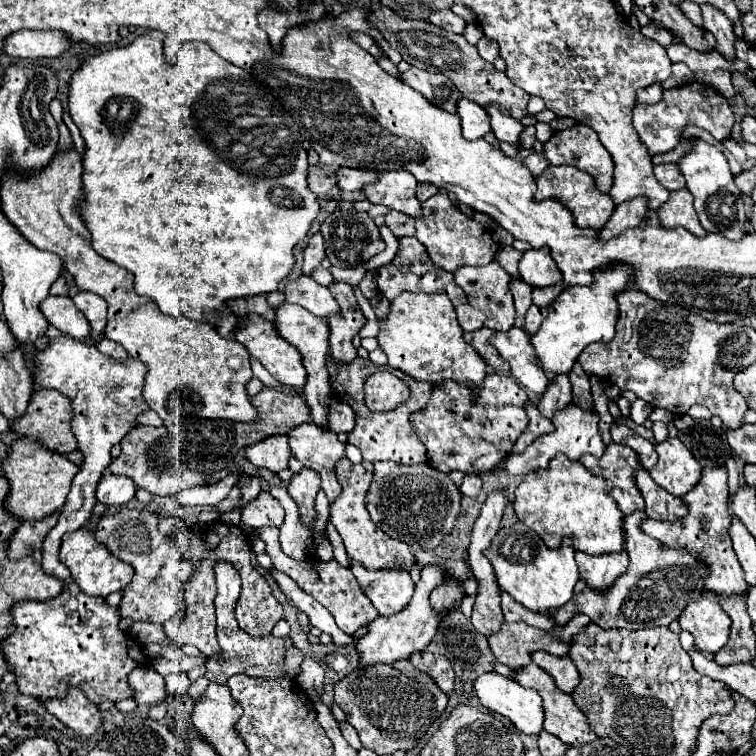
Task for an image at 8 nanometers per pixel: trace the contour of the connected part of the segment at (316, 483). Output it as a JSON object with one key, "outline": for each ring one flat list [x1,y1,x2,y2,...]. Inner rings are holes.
{"outline":[[301,469,299,473,293,475,293,479,287,485,287,493,293,497,293,501,297,503,299,509,299,521,313,531,315,529,315,519,317,519,317,511,315,511,315,493,321,487,321,479,317,477,317,473,313,469]]}

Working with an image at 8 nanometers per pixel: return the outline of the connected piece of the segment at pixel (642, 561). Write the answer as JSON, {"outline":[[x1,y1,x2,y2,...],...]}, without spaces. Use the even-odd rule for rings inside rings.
{"outline":[[643,511,625,517,629,551,627,571,621,573,617,581,605,591,585,587,581,593,575,593,567,605,559,609,549,609,549,617,553,617,557,627,565,627,577,613,587,615,601,629,645,629,669,625,675,617,681,615,689,601,703,595,705,565,701,565,701,561,695,561,687,553,665,549,665,545,641,533,639,525,643,519]]}

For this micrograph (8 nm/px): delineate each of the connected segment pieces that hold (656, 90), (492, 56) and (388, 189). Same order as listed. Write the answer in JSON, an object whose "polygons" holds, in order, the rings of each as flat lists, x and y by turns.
{"polygons":[[[653,83,647,93,643,93,643,91,639,93,639,103,657,103,661,99,661,93,663,93,661,83]],[[487,37,479,39,477,49,479,49,479,55,481,55,485,61,489,61,489,63,493,63,493,61,499,57,497,43,495,43,495,41,491,41,491,39,487,39]],[[383,171,377,181,363,187,369,203,385,205,409,217,421,217,421,203,415,197,417,179,405,171]]]}

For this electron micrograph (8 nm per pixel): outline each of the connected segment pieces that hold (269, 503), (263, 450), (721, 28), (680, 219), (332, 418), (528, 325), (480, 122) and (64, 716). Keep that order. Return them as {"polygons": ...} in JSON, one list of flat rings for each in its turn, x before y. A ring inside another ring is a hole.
{"polygons":[[[261,491,257,499,245,505,241,513,241,523,255,529,261,529,267,525,279,527,283,523,283,517,285,517,285,511,279,505,279,501,269,491]],[[271,435,271,437,265,437,263,441,247,445,245,457,255,467,267,467,273,473,287,469,287,461,291,457,287,435]],[[701,5,703,11,703,19,705,19,705,29,711,31,717,37,717,51,723,53,723,57,727,59,735,59,735,35,733,35,733,25,729,21,729,17,725,17,725,13,721,13,717,7,713,5]],[[677,189,669,193,669,199,657,209,659,221,665,227,685,227,697,237,707,235,707,231,701,227,697,213,693,209,693,195,687,189]],[[333,399,329,403,329,413,327,413,327,427,335,433,349,433,355,425,355,413,349,405,345,405,339,399]],[[531,305,529,311,527,311,527,315,525,315,525,323,523,323,521,329,523,329,527,335,533,335,535,329,537,329,537,327,541,325,541,321,545,319,545,315,547,315,547,307]],[[461,97,457,101,457,115,461,117,465,139,473,141,473,139,479,139,491,131,489,115,485,115,485,109,481,105,465,99,465,97]],[[69,689,63,699,47,699,43,705,51,715,81,737,89,737,97,731,97,727,101,727,101,713,97,705,91,703,79,689]]]}

